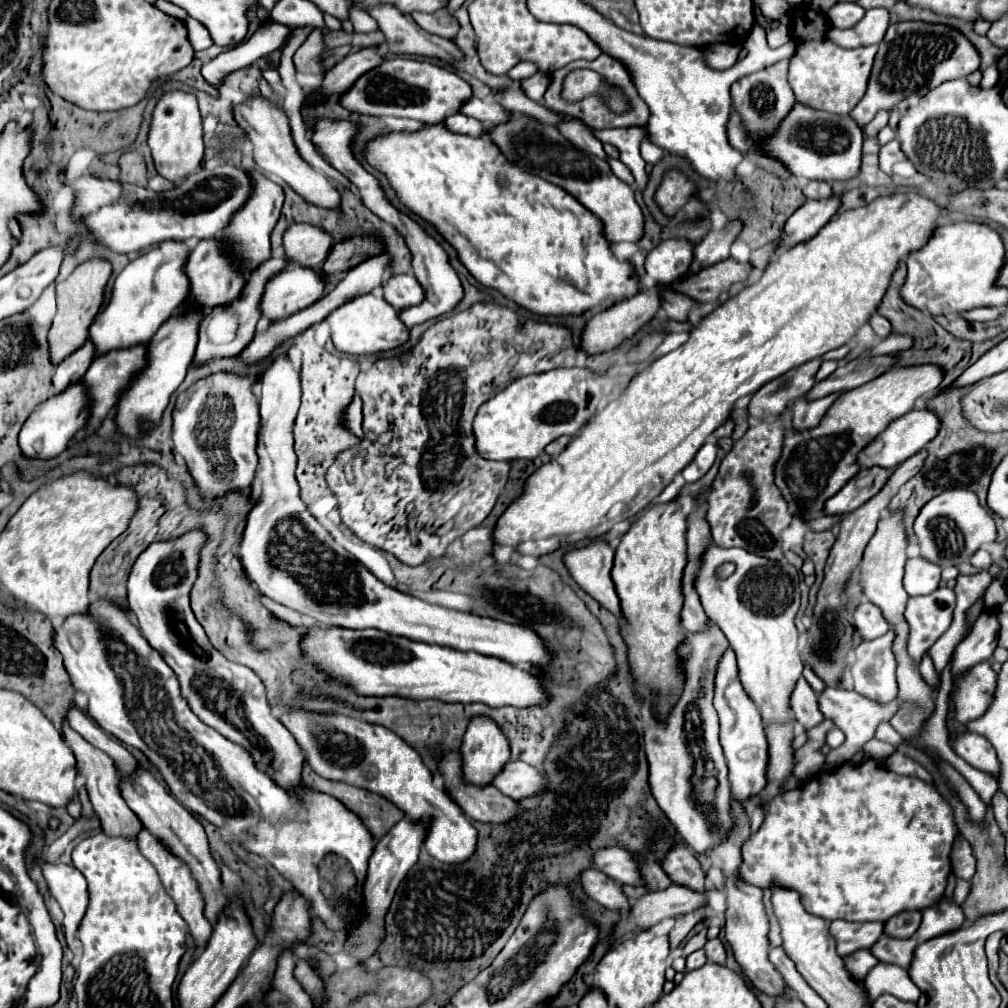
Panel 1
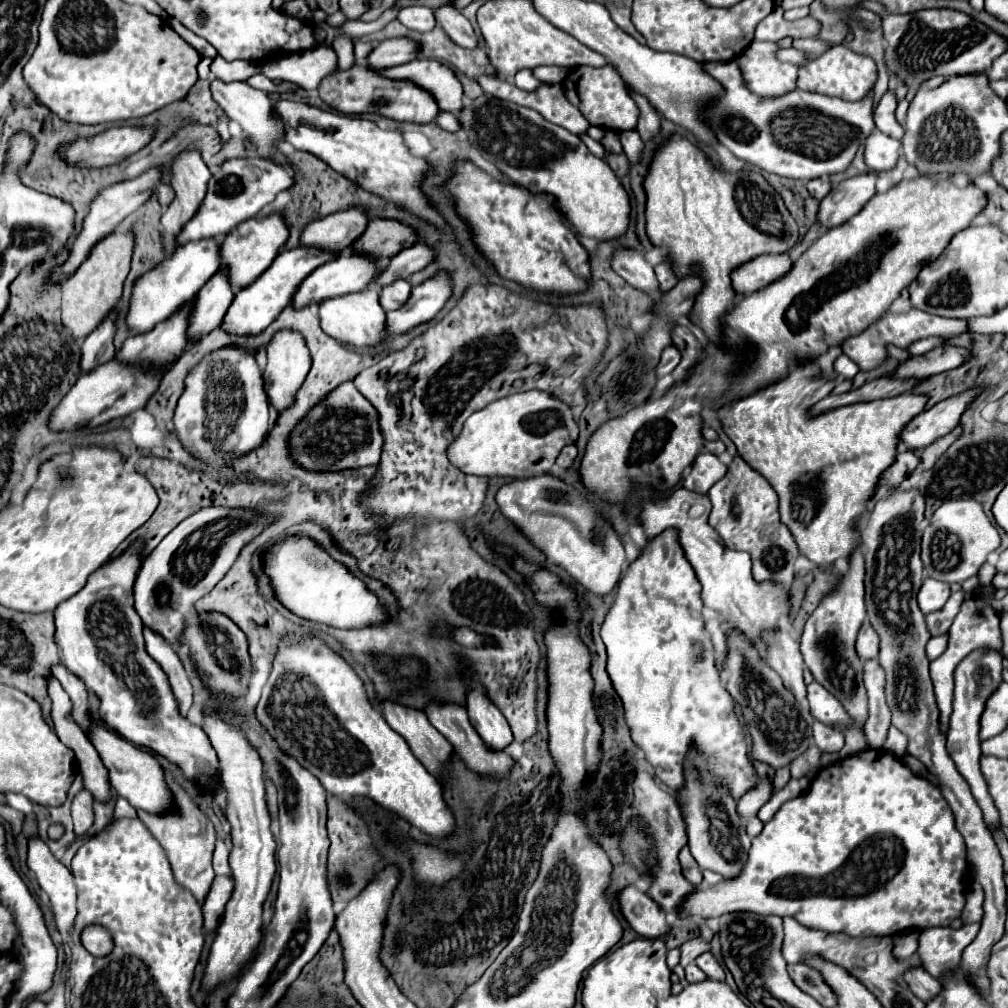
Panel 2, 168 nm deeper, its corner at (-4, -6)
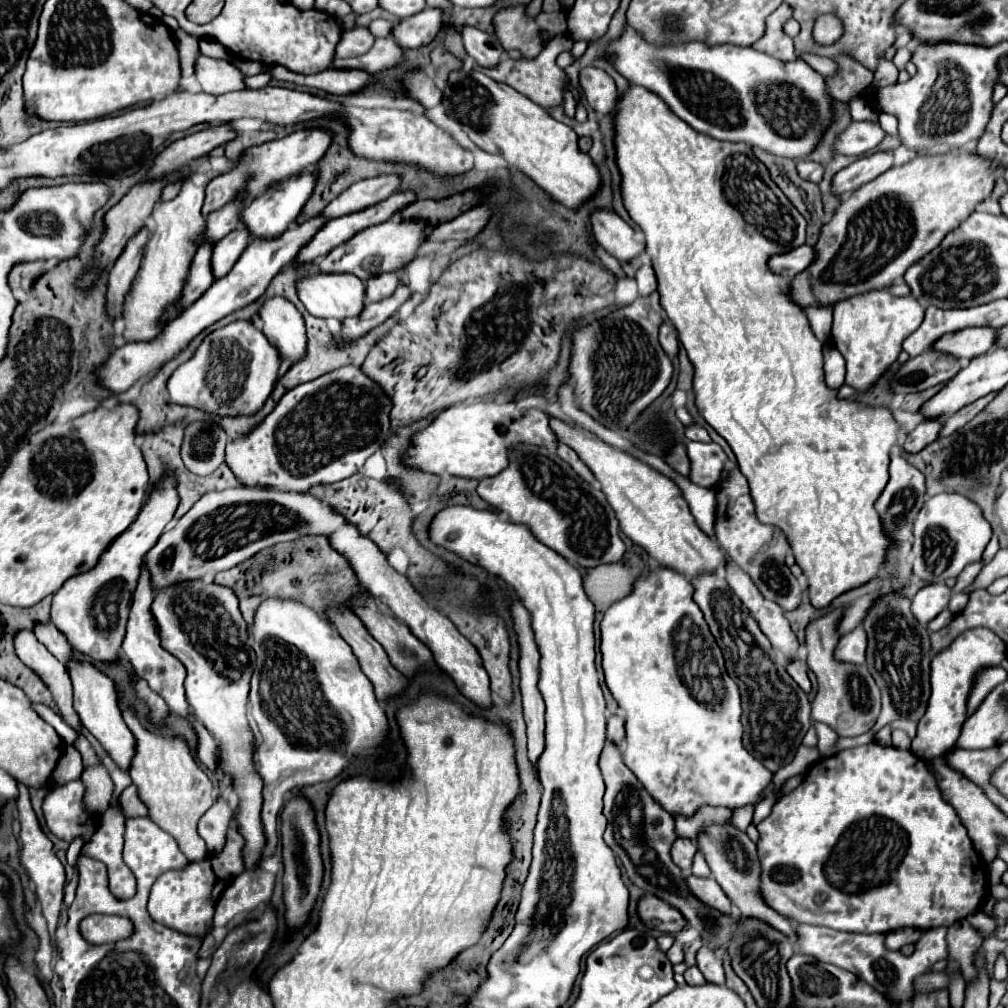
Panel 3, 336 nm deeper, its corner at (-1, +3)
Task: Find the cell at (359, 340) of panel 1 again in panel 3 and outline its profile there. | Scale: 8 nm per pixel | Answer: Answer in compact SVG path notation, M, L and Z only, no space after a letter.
M313 274L299 282L299 298L317 318L353 318L365 308L365 284L353 274Z

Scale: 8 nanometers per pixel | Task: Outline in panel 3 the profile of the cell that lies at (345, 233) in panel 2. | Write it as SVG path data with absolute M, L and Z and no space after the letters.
M381 176L373 180L361 180L347 188L339 198L329 202L323 212L319 214L321 218L339 218L347 216L359 210L365 210L377 202L387 200L393 192L397 190L397 176Z

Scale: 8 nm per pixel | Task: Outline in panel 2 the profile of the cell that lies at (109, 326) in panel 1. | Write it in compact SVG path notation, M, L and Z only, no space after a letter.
M200 239L180 245L172 257L164 259L156 269L144 273L134 285L130 311L126 317L132 335L150 331L156 323L176 313L186 301L194 299L196 291L200 291L200 287L218 271L218 267L220 267L220 243L216 239Z

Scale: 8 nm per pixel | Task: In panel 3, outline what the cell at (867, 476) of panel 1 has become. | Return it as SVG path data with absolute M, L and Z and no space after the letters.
M923 420L915 430L907 434L907 442L903 444L903 448L909 448L909 454L921 452L929 442L937 438L939 428L941 428L939 420Z

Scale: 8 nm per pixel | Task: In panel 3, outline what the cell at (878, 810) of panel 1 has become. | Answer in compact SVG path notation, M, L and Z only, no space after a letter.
M869 742L865 746L855 746L849 750L841 750L835 756L819 758L819 764L813 764L809 772L805 774L807 780L803 780L791 794L785 794L775 806L773 812L757 824L759 840L757 840L757 854L761 862L761 884L759 892L769 908L775 912L787 916L791 922L803 922L803 924L815 924L815 926L827 926L833 930L843 932L893 932L897 928L915 926L919 930L929 930L937 926L951 926L953 922L963 920L969 912L977 910L981 906L981 900L987 894L987 868L985 862L981 862L979 854L973 850L973 842L967 836L965 826L957 818L957 812L949 802L943 800L941 790L937 788L937 782L933 774L927 770L925 760L917 758L909 750L901 750L895 746L879 746L877 742Z

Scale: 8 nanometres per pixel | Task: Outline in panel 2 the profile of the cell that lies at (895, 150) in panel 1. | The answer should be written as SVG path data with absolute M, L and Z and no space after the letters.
M874 129L866 139L864 163L872 171L892 169L898 161L898 149L900 149L900 141L884 135L880 129Z

